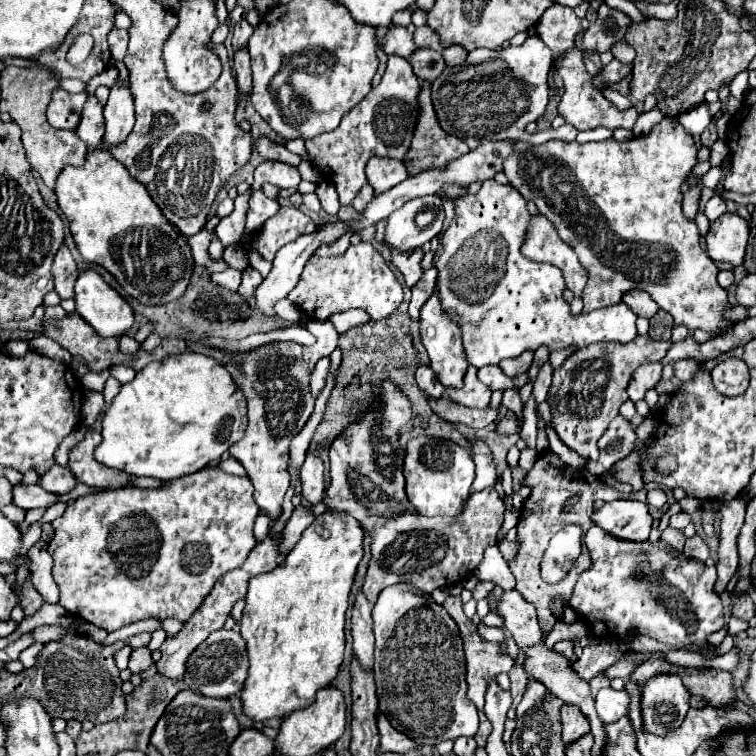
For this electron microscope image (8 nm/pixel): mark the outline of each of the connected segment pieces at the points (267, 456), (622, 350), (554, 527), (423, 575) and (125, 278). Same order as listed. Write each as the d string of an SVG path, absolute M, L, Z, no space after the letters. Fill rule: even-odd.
M312 320L308 324L310 332L314 332L316 336L314 346L300 346L296 342L274 342L248 354L238 354L242 372L236 370L232 358L226 362L232 378L240 384L248 398L248 428L244 438L230 446L230 456L246 468L246 474L254 484L254 500L270 520L280 518L284 494L290 488L288 446L314 410L314 398L310 396L308 388L310 372L314 364L322 356L330 356L330 352L338 344L338 332L330 320Z
M636 336L628 344L596 342L578 348L566 362L554 370L552 386L548 390L548 404L552 412L552 428L560 440L576 450L586 460L598 460L598 440L608 424L618 416L618 408L628 400L626 388L638 366L662 360L672 342L656 342L650 336Z
M550 450L542 452L538 456L538 460L534 462L534 466L524 474L524 480L522 480L522 486L528 486L530 488L530 496L524 500L524 506L522 506L522 512L520 512L520 520L518 520L518 534L520 534L520 552L518 552L518 558L512 562L510 570L516 578L516 590L530 602L534 604L536 612L538 612L538 620L540 620L540 628L542 628L542 634L548 636L552 626L556 624L556 616L554 612L550 610L550 604L554 598L562 598L562 602L566 604L572 596L572 590L574 590L574 584L578 582L580 578L579 574L582 574L584 570L588 570L592 558L588 554L588 550L582 550L582 554L578 556L574 568L570 570L566 578L560 582L560 584L546 584L540 576L540 562L542 562L542 556L548 548L548 542L550 538L562 530L566 524L580 524L582 530L586 532L588 528L592 528L592 504L596 500L604 500L604 502L610 502L610 500L616 500L616 498L622 498L624 494L618 492L616 488L612 488L610 484L606 484L600 476L592 476L592 474L584 474L582 476L582 470L580 468L570 468L570 466L564 466L558 462L558 456ZM572 492L580 492L580 502L572 508L570 514L562 514L562 504L564 500L572 494Z
M382 378L378 382L382 388L382 394L378 396L374 406L366 406L366 410L358 412L356 420L342 430L342 434L336 436L336 440L330 446L330 486L324 494L324 504L330 510L340 510L352 514L362 528L372 536L372 558L368 564L368 574L364 582L364 596L374 606L378 594L392 584L406 582L420 590L432 592L436 588L448 588L452 584L462 582L468 578L478 564L484 558L484 550L496 542L498 530L504 522L504 502L496 494L494 488L484 488L482 492L474 492L466 508L460 516L448 518L448 516L436 516L436 518L424 518L416 512L416 508L408 502L404 492L404 476L402 476L402 460L404 450L400 446L400 430L404 424L412 420L412 402L408 400L406 392L398 384L394 384L390 378Z
M94 148L88 152L84 166L66 166L56 180L54 192L60 210L66 214L70 222L70 232L82 258L108 270L134 300L146 306L158 306L174 302L184 294L194 272L194 260L188 240L178 234L178 230L164 218L156 202L152 202L146 188L140 182L136 182L110 152Z

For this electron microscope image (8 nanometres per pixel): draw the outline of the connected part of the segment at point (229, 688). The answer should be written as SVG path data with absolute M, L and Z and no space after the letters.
M216 630L192 652L192 658L188 658L184 684L186 688L200 692L204 696L228 698L244 688L246 678L248 678L248 650L244 638L240 636L240 632L234 630Z

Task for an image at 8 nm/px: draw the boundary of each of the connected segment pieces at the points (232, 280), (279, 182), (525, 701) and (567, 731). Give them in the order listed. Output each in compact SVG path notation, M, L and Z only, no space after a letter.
M228 268L228 270L224 270L224 272L216 272L216 274L212 274L210 280L216 282L216 284L220 284L222 288L226 288L226 290L230 290L230 292L236 292L238 286L240 286L240 276L242 276L240 270L232 270L232 268Z
M266 160L256 168L252 188L256 190L264 182L270 182L278 188L296 188L300 184L300 180L302 178L300 178L298 168L288 166L288 164L280 164L280 162L274 162L274 160Z
M536 680L528 682L526 690L522 698L522 702L518 704L516 708L516 717L523 716L528 710L530 710L539 700L542 700L549 691L547 688Z
M562 706L560 710L560 722L562 722L562 742L570 746L578 738L590 732L586 716L576 706Z

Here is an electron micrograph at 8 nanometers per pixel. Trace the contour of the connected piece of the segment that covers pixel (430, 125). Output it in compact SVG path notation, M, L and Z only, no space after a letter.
M428 82L422 84L418 102L420 102L420 120L414 130L412 146L404 158L410 176L416 176L432 166L444 166L448 160L454 160L468 152L468 146L460 142L460 138L452 138L436 122L436 112L430 102Z

